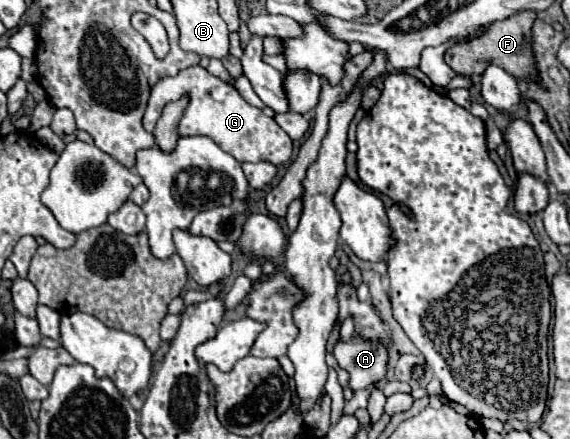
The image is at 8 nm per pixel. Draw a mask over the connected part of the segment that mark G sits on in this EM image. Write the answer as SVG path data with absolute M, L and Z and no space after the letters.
M201 65L181 69L175 77L163 77L155 83L155 87L151 87L149 105L147 105L147 111L143 117L145 129L153 131L157 119L161 117L163 107L167 103L183 97L185 93L191 95L191 101L179 123L181 137L205 135L205 137L213 139L225 153L233 155L237 161L251 161L251 163L271 161L275 165L285 165L291 159L293 141L285 131L281 131L281 127L277 127L275 119L267 117L261 109L255 109L249 103L245 103L245 99L237 93L237 89L233 85L211 75Z

